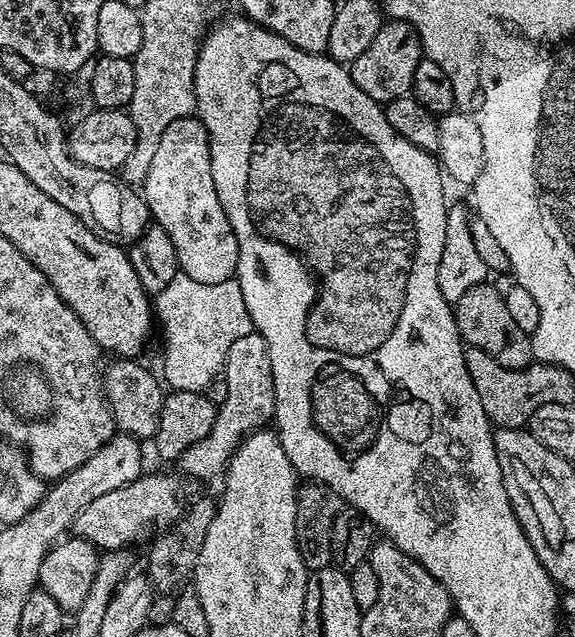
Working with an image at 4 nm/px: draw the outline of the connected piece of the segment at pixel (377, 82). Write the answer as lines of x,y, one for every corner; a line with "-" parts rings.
389,18
375,34
367,50
348,65
349,77
359,90
363,90
363,94
367,94
367,98
384,106
412,89
415,66
419,66
422,58
421,39
417,37
417,31
407,22

